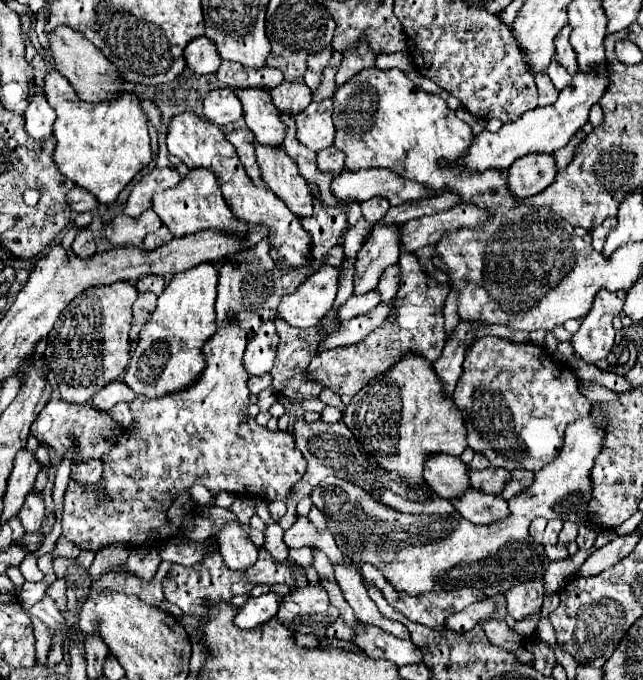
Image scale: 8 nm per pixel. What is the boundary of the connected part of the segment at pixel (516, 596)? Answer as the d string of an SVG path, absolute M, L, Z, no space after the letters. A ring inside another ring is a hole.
M534 578L532 582L520 582L506 594L508 602L508 614L516 620L526 618L528 614L534 614L542 608L544 600L544 580Z

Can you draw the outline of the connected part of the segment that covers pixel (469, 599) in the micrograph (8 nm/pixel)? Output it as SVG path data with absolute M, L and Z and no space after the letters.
M360 564L360 568L362 568L362 576L364 576L370 584L374 584L374 586L378 586L378 588L382 590L384 598L388 600L388 604L390 604L392 608L396 608L398 612L402 612L408 620L418 622L418 624L424 624L424 626L432 626L432 628L442 628L442 626L444 626L444 620L446 620L448 616L452 616L452 614L464 610L464 608L470 606L476 598L478 598L478 600L484 598L484 594L478 594L478 596L476 596L476 592L468 592L468 590L458 590L458 592L430 592L430 594L422 594L422 596L408 596L408 594L396 592L396 590L392 588L392 584L390 584L390 582L380 574L380 570L376 570L374 566L370 566L370 564Z

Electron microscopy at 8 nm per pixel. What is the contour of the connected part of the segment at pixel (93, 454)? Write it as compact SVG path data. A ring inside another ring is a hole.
M50 400L46 410L42 410L36 418L36 422L32 424L32 434L36 436L38 442L50 446L56 450L56 454L60 458L64 458L66 450L72 448L74 444L78 444L78 454L76 458L72 458L72 474L70 478L74 482L80 482L80 486L92 486L96 482L100 482L100 474L102 474L102 458L108 454L108 450L112 450L112 444L116 444L116 438L120 438L120 434L124 434L124 428L106 412L100 412L96 408L92 408L90 404L68 404L64 400Z

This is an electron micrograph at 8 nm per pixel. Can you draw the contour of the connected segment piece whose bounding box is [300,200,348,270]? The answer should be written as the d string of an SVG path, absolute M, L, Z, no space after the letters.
M314 200L312 216L301 219L300 223L312 234L312 268L318 270L324 254L338 244L348 226L344 208L326 208L320 200Z

